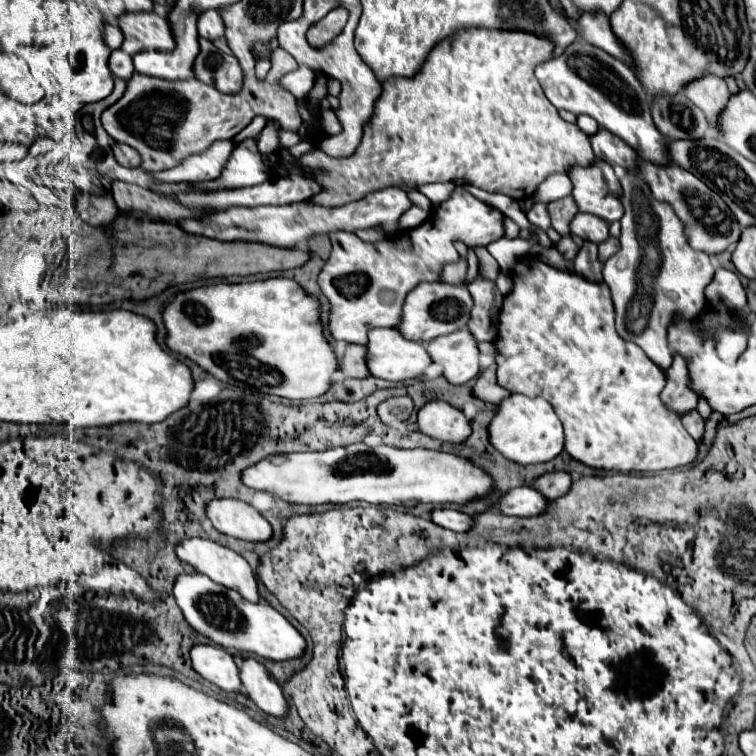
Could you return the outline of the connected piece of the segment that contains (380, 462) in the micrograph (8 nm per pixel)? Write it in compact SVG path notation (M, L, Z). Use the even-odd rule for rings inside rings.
M365 443L315 453L271 455L243 473L243 483L247 487L275 493L285 501L303 505L345 505L353 501L367 501L373 505L393 503L405 507L419 503L465 505L473 499L491 495L495 489L491 479L493 477L485 469L453 453L431 449L397 449L387 445L367 447Z

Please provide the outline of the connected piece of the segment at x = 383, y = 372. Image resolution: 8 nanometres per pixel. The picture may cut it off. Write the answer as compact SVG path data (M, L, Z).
M379 327L369 331L369 345L367 345L367 367L373 377L389 379L389 381L407 381L413 377L423 375L423 371L431 365L431 357L421 341L409 341L401 335L395 327Z

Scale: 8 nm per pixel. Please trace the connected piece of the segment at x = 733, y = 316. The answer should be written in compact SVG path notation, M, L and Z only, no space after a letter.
M709 301L703 311L695 319L685 319L681 313L673 315L673 321L667 327L667 341L669 347L679 353L685 361L691 361L695 355L703 353L705 339L713 341L713 349L717 357L723 361L737 361L739 355L747 349L747 331L743 329L745 323L745 311L737 311L723 301Z

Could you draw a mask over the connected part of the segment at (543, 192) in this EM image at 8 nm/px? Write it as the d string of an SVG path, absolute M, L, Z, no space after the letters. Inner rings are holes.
M555 173L555 175L549 175L547 181L533 193L533 203L551 203L551 201L557 201L557 199L563 199L571 193L573 185L569 181L569 177L565 173Z

